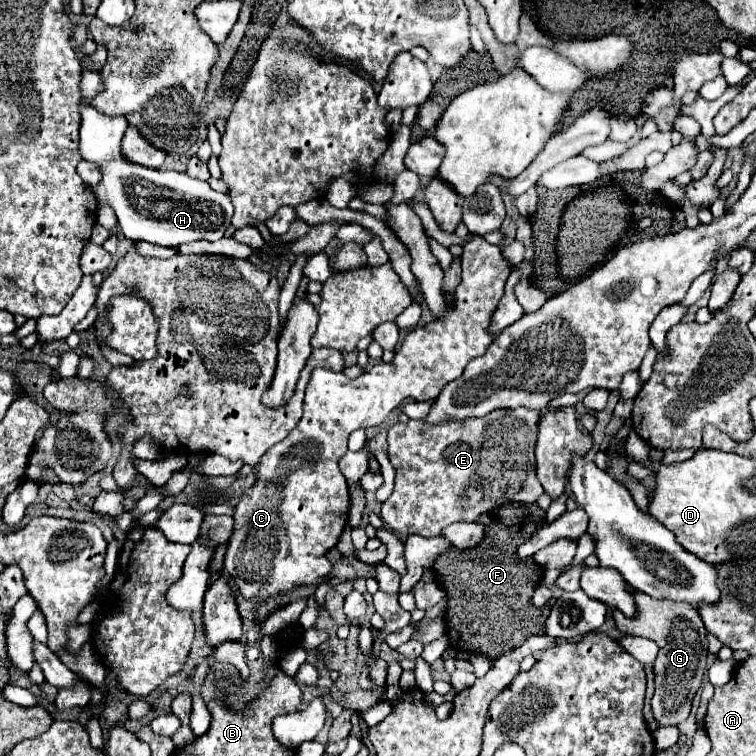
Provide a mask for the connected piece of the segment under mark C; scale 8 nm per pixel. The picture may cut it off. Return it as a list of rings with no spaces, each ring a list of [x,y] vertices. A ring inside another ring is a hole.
[[[475,237],[463,247],[463,279],[455,289],[455,309],[445,315],[445,319],[433,321],[425,327],[413,329],[401,349],[395,353],[391,363],[377,363],[371,371],[365,371],[357,379],[347,379],[343,373],[333,373],[317,367],[307,383],[303,417],[297,427],[285,437],[281,443],[273,445],[261,459],[259,471],[253,487],[249,487],[241,501],[235,507],[235,527],[227,541],[225,565],[223,569],[229,573],[239,591],[251,601],[263,601],[279,591],[289,591],[297,585],[315,585],[329,571],[331,561],[325,557],[329,549],[333,549],[343,533],[349,511],[349,489],[347,479],[339,469],[339,459],[347,453],[347,439],[355,429],[379,425],[391,411],[395,411],[405,399],[425,401],[435,399],[443,387],[461,377],[467,363],[475,357],[481,357],[491,345],[493,337],[489,335],[491,315],[503,297],[505,281],[507,281],[507,265],[503,261],[501,249],[497,245],[487,243],[483,237]]]

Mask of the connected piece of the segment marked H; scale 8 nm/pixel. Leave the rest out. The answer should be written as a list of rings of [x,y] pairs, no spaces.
[[[83,67],[79,79],[79,151],[85,161],[91,161],[101,169],[101,181],[91,187],[97,203],[109,205],[115,211],[123,235],[131,241],[149,241],[163,247],[177,247],[197,239],[221,239],[225,229],[231,225],[231,217],[217,209],[233,209],[229,195],[211,189],[207,181],[187,177],[185,173],[129,163],[129,159],[121,155],[121,139],[129,127],[127,119],[121,115],[105,115],[91,105],[93,95],[99,95],[103,87],[105,85],[101,79],[101,71]]]

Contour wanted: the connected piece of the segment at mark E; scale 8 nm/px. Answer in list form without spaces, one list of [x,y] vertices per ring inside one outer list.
[[[517,407],[517,409],[497,409],[491,411],[485,417],[473,417],[473,419],[463,419],[463,421],[455,421],[455,419],[447,419],[445,423],[425,423],[423,419],[409,419],[409,423],[397,423],[389,429],[387,435],[387,455],[389,461],[395,465],[397,475],[395,475],[395,489],[391,493],[391,497],[381,505],[381,519],[399,535],[407,537],[407,535],[423,535],[423,537],[433,537],[433,535],[441,535],[441,531],[455,523],[455,521],[477,521],[481,515],[493,511],[497,505],[505,505],[505,503],[535,503],[537,497],[543,493],[541,483],[537,479],[537,467],[535,467],[535,443],[537,443],[537,423],[539,423],[541,415],[533,409],[527,407]]]

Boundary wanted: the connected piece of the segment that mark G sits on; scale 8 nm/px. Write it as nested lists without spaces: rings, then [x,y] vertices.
[[[633,591],[633,601],[637,603],[637,615],[633,619],[621,615],[621,611],[611,609],[611,615],[619,631],[627,635],[639,635],[655,641],[659,645],[659,655],[655,659],[655,695],[651,699],[653,715],[659,725],[679,725],[687,719],[691,711],[691,701],[701,687],[707,659],[707,631],[695,607],[689,603],[677,603],[671,599],[653,599],[641,591]]]

